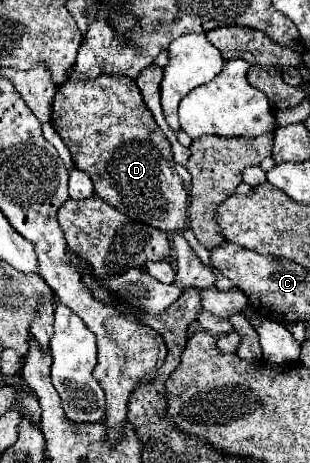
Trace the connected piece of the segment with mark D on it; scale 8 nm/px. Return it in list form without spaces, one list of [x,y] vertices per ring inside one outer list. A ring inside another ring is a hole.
[[[100,72],[96,78],[84,78],[78,82],[66,80],[54,96],[52,104],[52,126],[68,146],[74,164],[88,172],[96,194],[108,204],[116,206],[122,214],[132,220],[144,222],[148,226],[166,230],[166,232],[182,232],[186,224],[186,206],[188,194],[184,190],[182,178],[174,170],[172,148],[164,132],[158,128],[152,112],[140,100],[140,90],[136,82],[128,76],[112,76]]]

